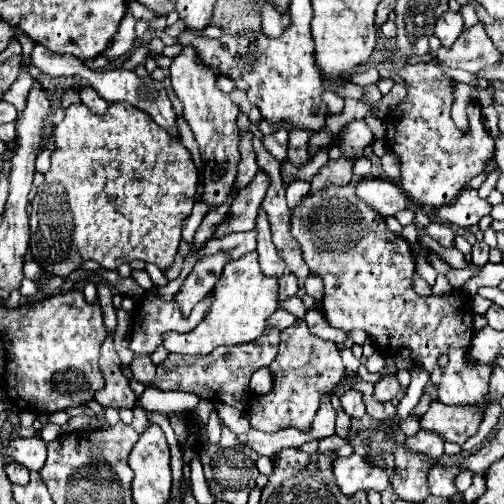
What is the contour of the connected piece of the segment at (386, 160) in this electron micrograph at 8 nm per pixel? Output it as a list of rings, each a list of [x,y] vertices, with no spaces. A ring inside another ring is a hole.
[[[386,151],[382,155],[382,169],[384,169],[386,177],[390,177],[390,179],[396,181],[400,177],[400,161],[398,161],[398,155],[392,153],[392,151]]]

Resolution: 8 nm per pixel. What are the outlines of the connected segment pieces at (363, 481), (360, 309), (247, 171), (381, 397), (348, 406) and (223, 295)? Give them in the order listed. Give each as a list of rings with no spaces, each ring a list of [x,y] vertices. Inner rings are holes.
[[[352,453],[350,457],[340,457],[332,465],[336,485],[344,495],[354,495],[358,491],[384,491],[388,487],[388,475],[380,467],[366,467],[362,455]]]
[[[354,181],[346,187],[332,187],[326,195],[306,195],[302,203],[292,211],[292,235],[302,247],[304,261],[312,273],[324,277],[322,309],[328,323],[336,329],[364,329],[382,355],[400,353],[404,347],[412,351],[412,361],[428,369],[430,381],[438,387],[438,401],[444,405],[460,407],[486,407],[488,403],[488,379],[490,367],[470,367],[466,363],[466,347],[474,335],[470,295],[454,291],[444,297],[420,297],[412,289],[414,265],[410,245],[396,237],[380,215],[374,215],[366,203],[358,203],[354,195]]]
[[[246,133],[242,137],[242,143],[240,143],[240,163],[238,163],[238,173],[236,173],[236,181],[234,181],[234,187],[230,193],[236,193],[238,189],[246,187],[258,173],[258,167],[256,167],[256,159],[254,159],[254,149],[250,147],[250,133]]]
[[[396,373],[384,375],[384,377],[376,383],[376,387],[374,387],[374,397],[376,397],[378,401],[390,401],[390,399],[394,399],[398,393],[400,393],[400,383],[398,383],[398,379],[396,379]]]
[[[346,391],[340,397],[340,405],[342,405],[342,411],[350,417],[362,417],[366,413],[366,407],[362,403],[362,395],[358,391]]]
[[[248,253],[236,261],[230,261],[224,267],[212,291],[212,301],[204,321],[188,333],[164,333],[162,345],[168,353],[210,355],[220,345],[252,343],[258,339],[258,335],[264,333],[268,317],[278,309],[276,295],[278,295],[278,281],[266,277],[260,271],[258,255]]]

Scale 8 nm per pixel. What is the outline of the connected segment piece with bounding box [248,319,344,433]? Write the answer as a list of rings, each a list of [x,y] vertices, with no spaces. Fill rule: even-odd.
[[[296,319],[292,327],[282,331],[278,355],[268,365],[268,369],[274,381],[272,391],[268,395],[252,395],[248,407],[248,419],[252,423],[252,429],[264,433],[276,433],[286,427],[308,431],[320,407],[320,397],[332,393],[332,387],[344,375],[344,363],[338,347],[330,341],[312,335],[304,319]]]

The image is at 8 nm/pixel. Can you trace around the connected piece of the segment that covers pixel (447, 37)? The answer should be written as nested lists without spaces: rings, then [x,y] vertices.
[[[446,11],[446,15],[442,15],[434,25],[434,35],[442,41],[444,47],[452,47],[458,35],[462,33],[462,29],[464,29],[462,15],[454,11]]]

